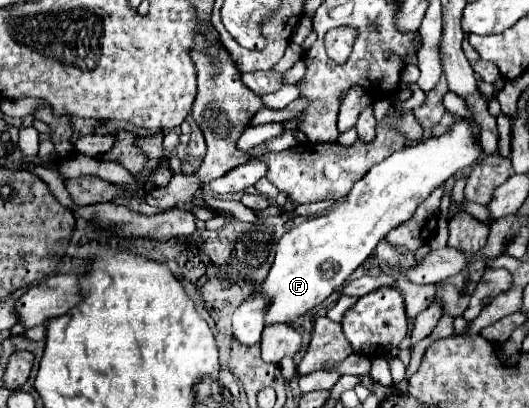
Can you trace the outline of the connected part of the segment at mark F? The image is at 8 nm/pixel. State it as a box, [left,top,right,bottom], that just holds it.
[252,119,482,327]

